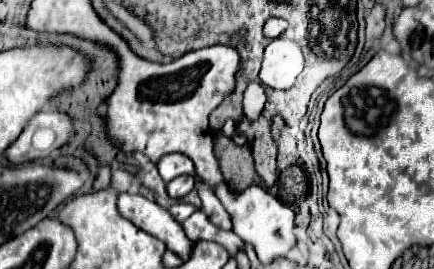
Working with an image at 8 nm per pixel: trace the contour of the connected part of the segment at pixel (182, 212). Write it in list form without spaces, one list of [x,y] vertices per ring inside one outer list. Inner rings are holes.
[[[176,202],[172,208],[170,208],[170,214],[174,216],[174,220],[178,222],[184,222],[196,208],[192,204],[186,204],[186,202]]]

